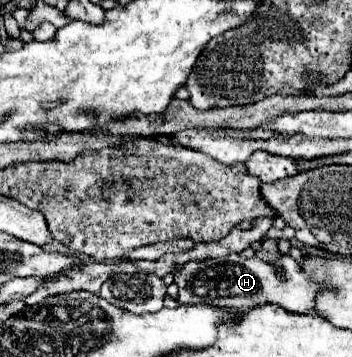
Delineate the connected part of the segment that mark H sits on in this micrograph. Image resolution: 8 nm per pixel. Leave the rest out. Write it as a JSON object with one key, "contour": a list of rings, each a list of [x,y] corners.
{"contour":[[[231,253],[217,259],[189,261],[183,269],[173,273],[173,279],[179,285],[179,301],[183,301],[183,305],[215,305],[221,309],[249,311],[253,305],[277,303],[291,313],[313,313],[319,285],[315,285],[315,281],[307,281],[307,275],[299,269],[293,257],[281,255],[279,265],[285,275],[279,275],[273,265],[261,261],[259,257],[243,259],[239,253]]]}

